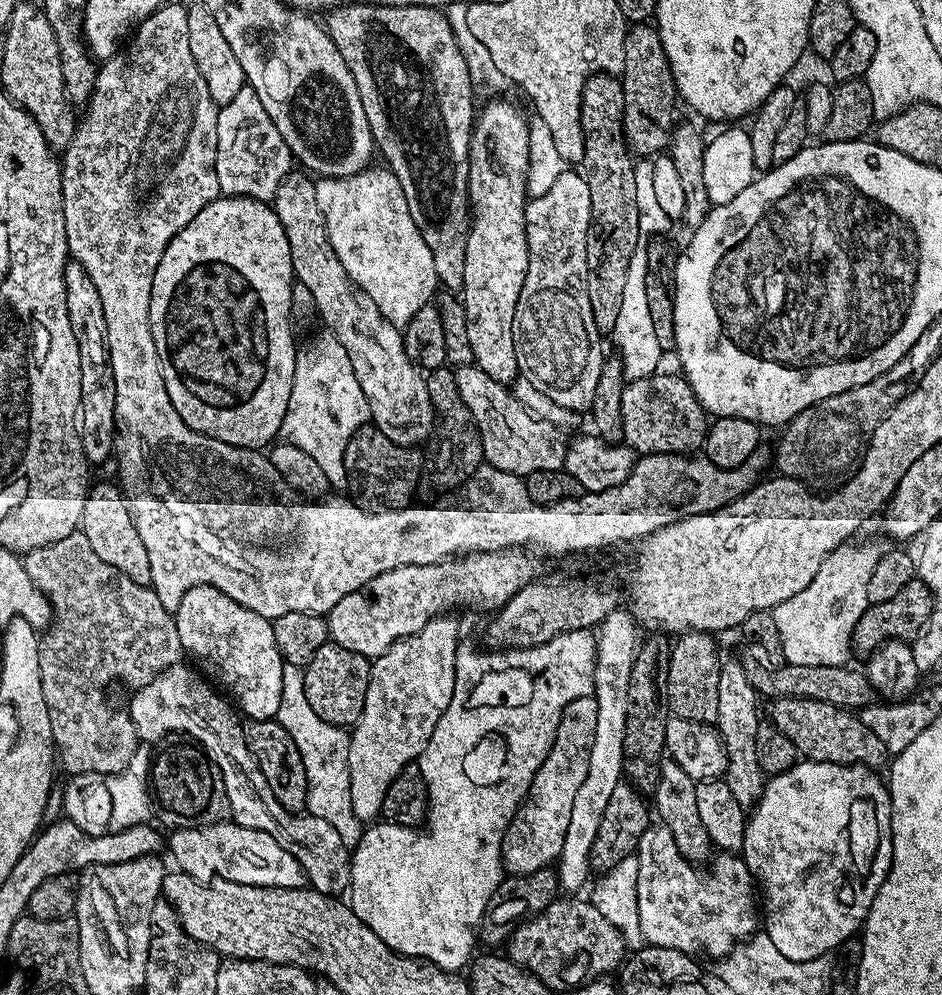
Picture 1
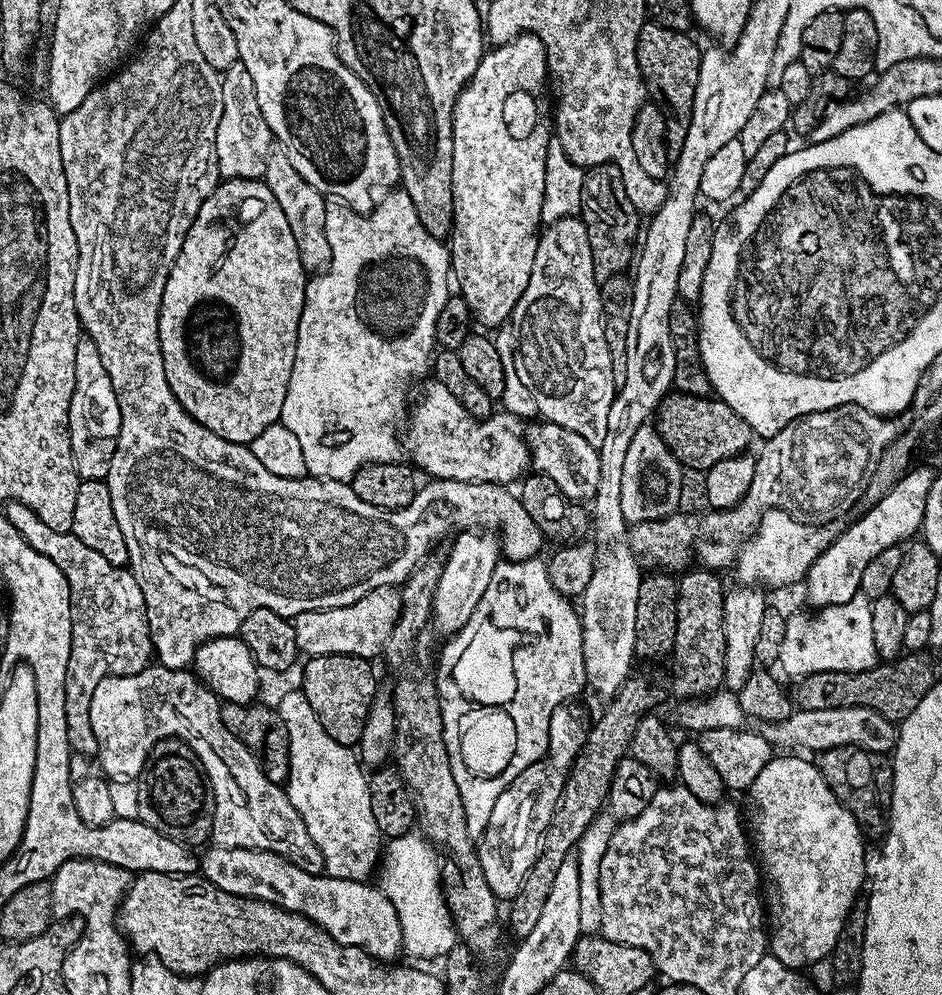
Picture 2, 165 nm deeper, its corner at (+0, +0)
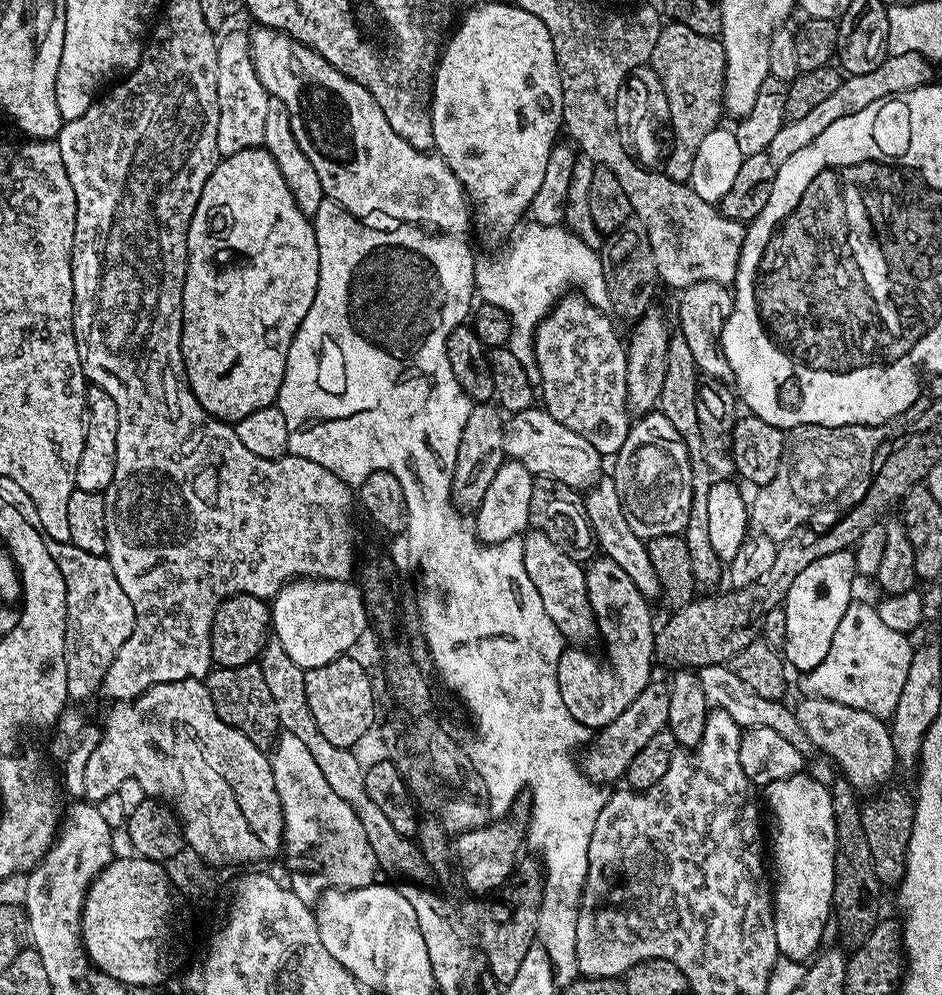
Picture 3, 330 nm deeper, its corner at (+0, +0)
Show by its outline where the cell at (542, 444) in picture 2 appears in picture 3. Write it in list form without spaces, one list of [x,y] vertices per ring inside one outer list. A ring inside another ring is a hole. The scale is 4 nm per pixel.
[[[610,476],[601,477],[596,484],[591,487],[584,496],[585,512],[588,518],[588,524],[592,527],[592,534],[597,547],[607,559],[617,563],[618,566],[630,576],[631,581],[638,586],[639,592],[649,600],[657,599],[661,595],[661,582],[649,560],[647,552],[647,543],[640,536],[634,534],[634,530],[630,527],[630,522],[627,522],[625,512],[622,510],[621,499],[618,498],[617,486]]]

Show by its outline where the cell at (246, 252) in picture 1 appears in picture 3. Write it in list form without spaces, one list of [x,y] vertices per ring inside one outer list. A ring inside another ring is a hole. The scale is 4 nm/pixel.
[[[263,146],[250,150],[238,150],[238,154],[223,157],[216,169],[206,178],[206,186],[202,186],[202,194],[198,198],[198,206],[194,210],[194,218],[190,218],[188,231],[188,269],[186,282],[182,290],[182,358],[184,369],[188,375],[188,384],[192,388],[194,398],[207,410],[215,420],[235,422],[246,418],[246,414],[254,414],[254,410],[270,408],[282,386],[282,378],[286,374],[286,358],[292,345],[298,326],[302,326],[302,318],[306,318],[306,310],[310,310],[310,302],[314,302],[314,294],[318,290],[318,242],[313,221],[294,202],[294,194],[290,194],[290,186],[286,186],[286,178],[282,178],[282,170]]]

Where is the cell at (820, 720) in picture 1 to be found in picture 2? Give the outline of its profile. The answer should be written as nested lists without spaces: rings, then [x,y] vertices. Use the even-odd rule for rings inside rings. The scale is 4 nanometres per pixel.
[[[842,746],[819,753],[818,767],[830,790],[854,813],[865,837],[883,837],[892,809],[892,761],[883,752]]]

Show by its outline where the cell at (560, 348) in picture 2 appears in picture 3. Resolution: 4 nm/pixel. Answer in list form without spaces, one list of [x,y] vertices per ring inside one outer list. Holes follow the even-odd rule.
[[[583,294],[565,295],[563,298],[556,301],[552,306],[551,312],[540,321],[540,324],[534,328],[534,339],[531,341],[531,351],[536,354],[536,372],[538,373],[538,388],[544,391],[543,407],[551,416],[558,422],[562,422],[562,426],[566,426],[570,430],[574,430],[574,434],[582,434],[582,438],[586,438],[586,442],[590,442],[590,446],[594,446],[594,450],[600,452],[601,457],[615,457],[618,450],[622,450],[622,442],[626,442],[628,430],[630,427],[630,416],[626,411],[628,407],[627,400],[627,358],[625,341],[620,341],[620,336],[616,333],[616,328],[612,325],[614,322],[611,315],[605,314],[601,309],[596,308],[587,300]]]

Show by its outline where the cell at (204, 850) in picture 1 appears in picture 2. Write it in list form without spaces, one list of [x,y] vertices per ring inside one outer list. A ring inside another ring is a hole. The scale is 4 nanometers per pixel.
[[[212,846],[208,850],[202,856],[202,875],[218,890],[264,900],[267,904],[285,908],[287,912],[298,912],[307,920],[314,921],[339,944],[363,948],[368,955],[381,962],[395,961],[392,959],[401,955],[404,939],[398,914],[390,898],[386,898],[384,891],[375,883],[307,873],[287,856],[253,848]]]

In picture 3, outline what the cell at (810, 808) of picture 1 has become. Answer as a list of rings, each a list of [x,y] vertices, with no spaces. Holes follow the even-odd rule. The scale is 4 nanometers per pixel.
[[[801,774],[785,780],[775,780],[763,789],[764,796],[768,799],[767,815],[768,812],[772,815],[772,824],[776,827],[776,837],[772,840],[772,852],[776,855],[772,925],[780,956],[799,962],[811,961],[817,955],[818,940],[822,935],[823,927],[828,918],[833,915],[836,831],[834,830],[832,793],[827,783],[823,784],[822,781],[808,775]]]

